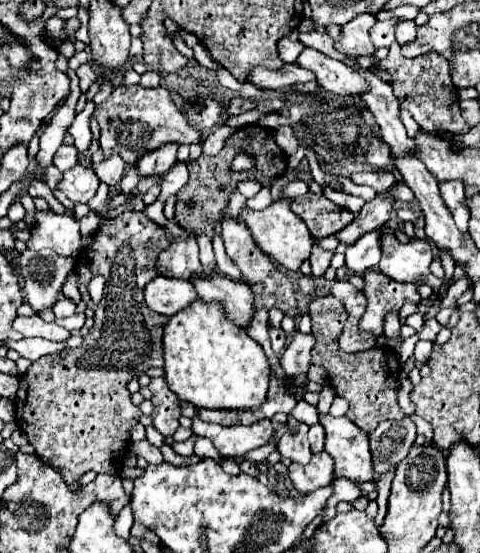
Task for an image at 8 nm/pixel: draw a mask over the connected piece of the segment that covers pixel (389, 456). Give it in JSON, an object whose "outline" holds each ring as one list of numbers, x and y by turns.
{"outline":[[405,417,403,421,379,423,379,427,369,435,375,473,381,477,393,465,405,459,411,445,415,443,415,437,417,433,411,417]]}

